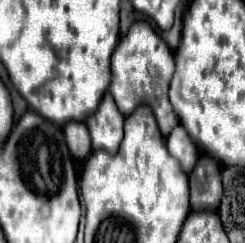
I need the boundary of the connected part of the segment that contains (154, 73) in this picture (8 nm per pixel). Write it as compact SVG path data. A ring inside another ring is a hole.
M146 21L132 23L130 31L120 37L116 51L111 56L111 81L108 90L112 93L122 115L130 115L138 105L150 105L152 113L158 121L162 135L166 137L174 125L178 125L178 117L168 101L168 87L174 75L174 53L170 47L156 35L156 31Z

